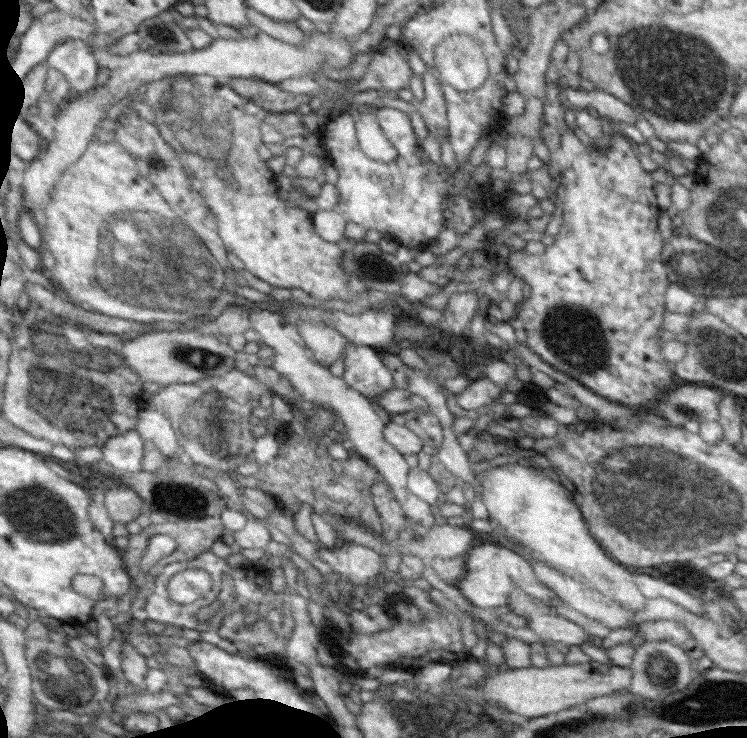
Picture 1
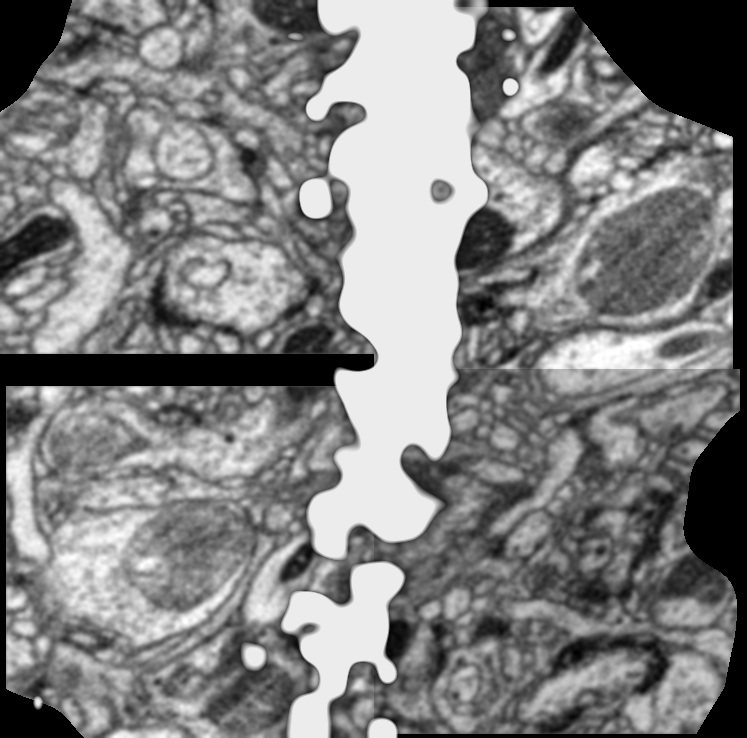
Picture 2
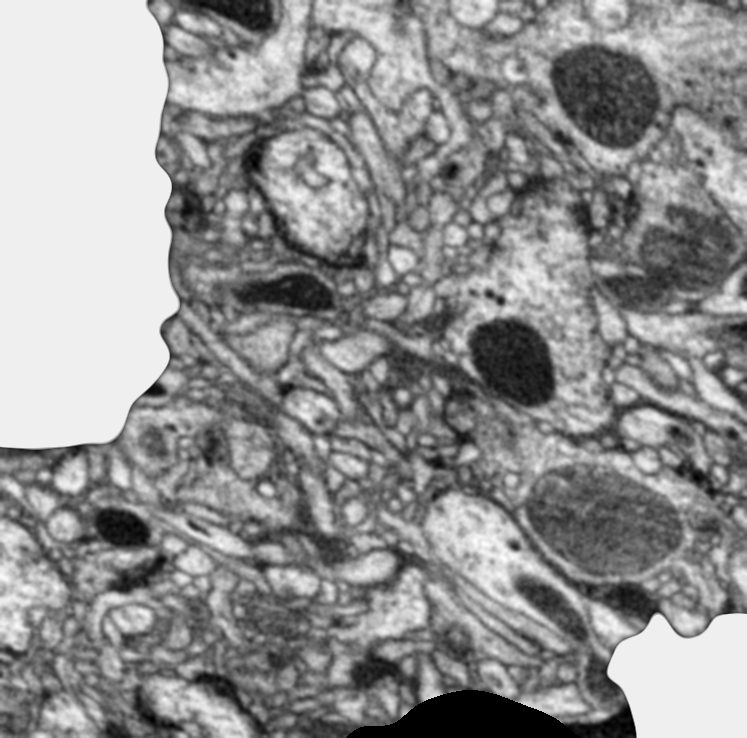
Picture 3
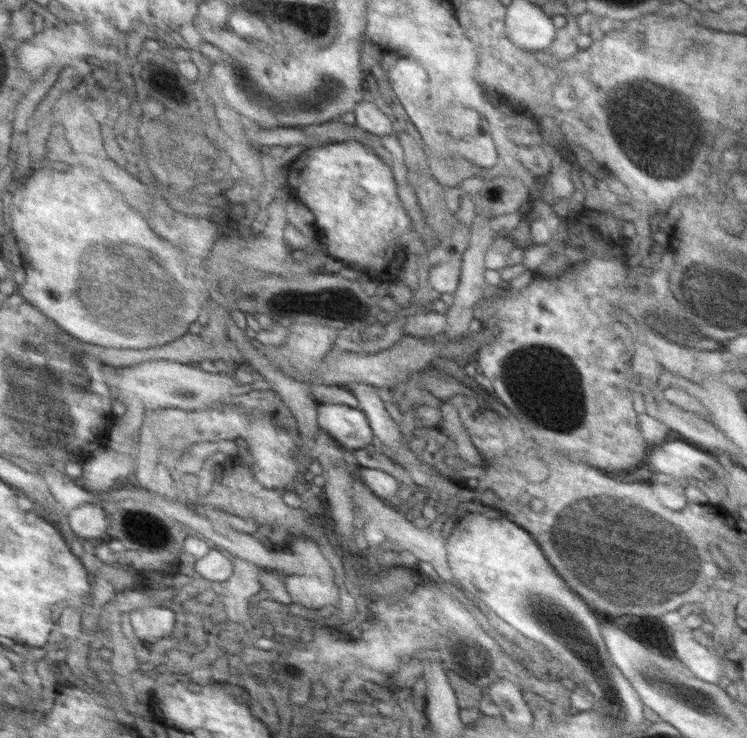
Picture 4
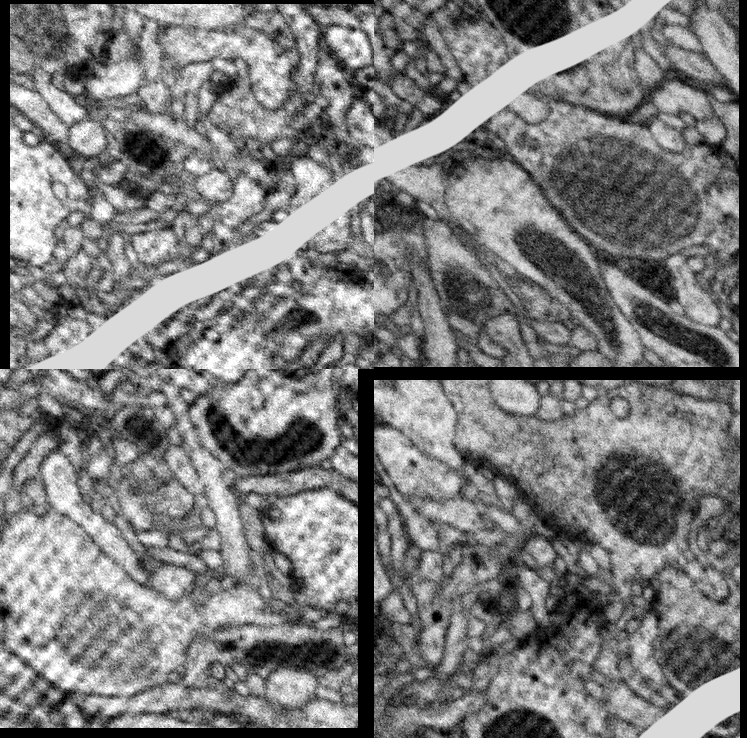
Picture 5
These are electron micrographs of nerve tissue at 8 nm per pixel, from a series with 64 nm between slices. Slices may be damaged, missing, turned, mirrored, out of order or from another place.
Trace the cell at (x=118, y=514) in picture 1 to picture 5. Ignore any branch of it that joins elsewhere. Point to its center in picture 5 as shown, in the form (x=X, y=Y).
(x=88, y=137)

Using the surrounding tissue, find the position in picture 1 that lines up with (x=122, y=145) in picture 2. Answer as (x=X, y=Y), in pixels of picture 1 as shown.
(x=433, y=3)

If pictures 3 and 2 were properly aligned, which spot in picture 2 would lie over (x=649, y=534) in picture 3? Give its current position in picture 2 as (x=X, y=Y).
(x=684, y=225)

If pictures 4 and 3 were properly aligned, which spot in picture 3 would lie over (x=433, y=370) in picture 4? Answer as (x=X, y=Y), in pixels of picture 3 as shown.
(x=399, y=351)

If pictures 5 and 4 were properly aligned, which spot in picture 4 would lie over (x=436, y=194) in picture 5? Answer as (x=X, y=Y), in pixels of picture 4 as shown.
(x=438, y=555)

